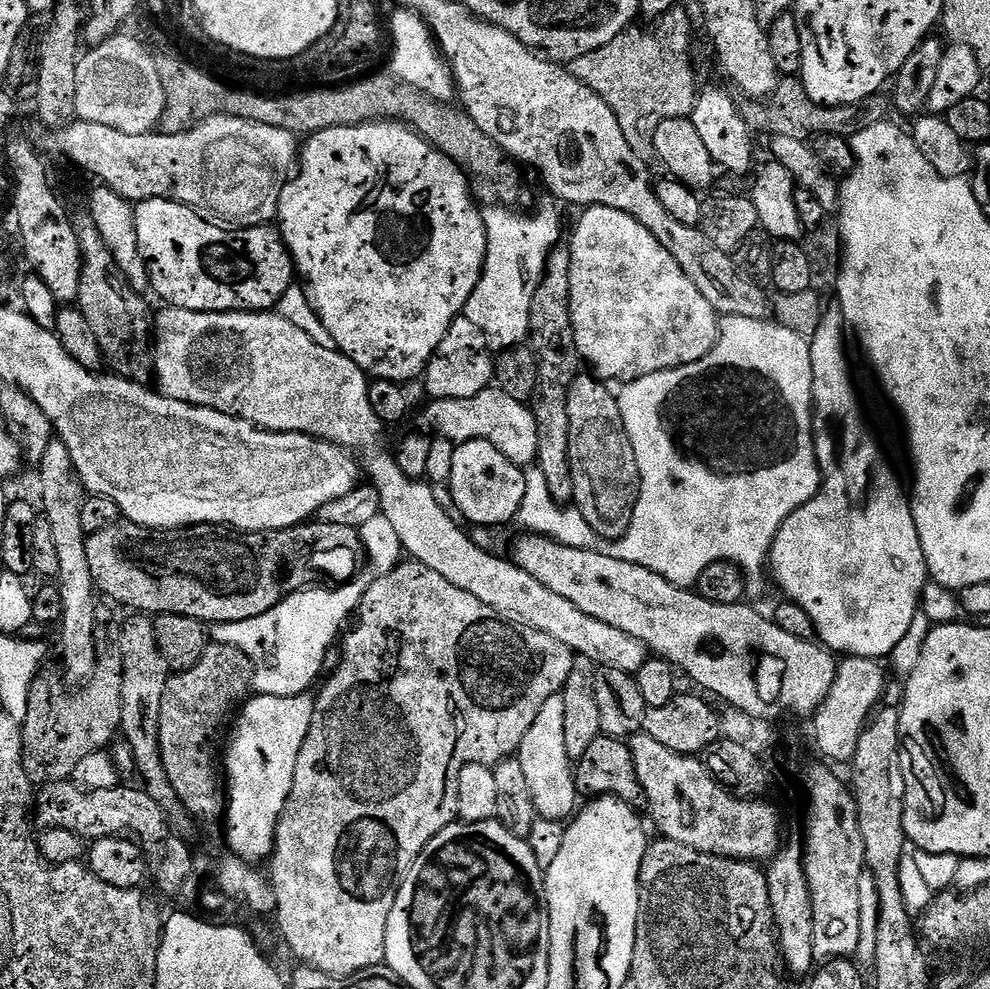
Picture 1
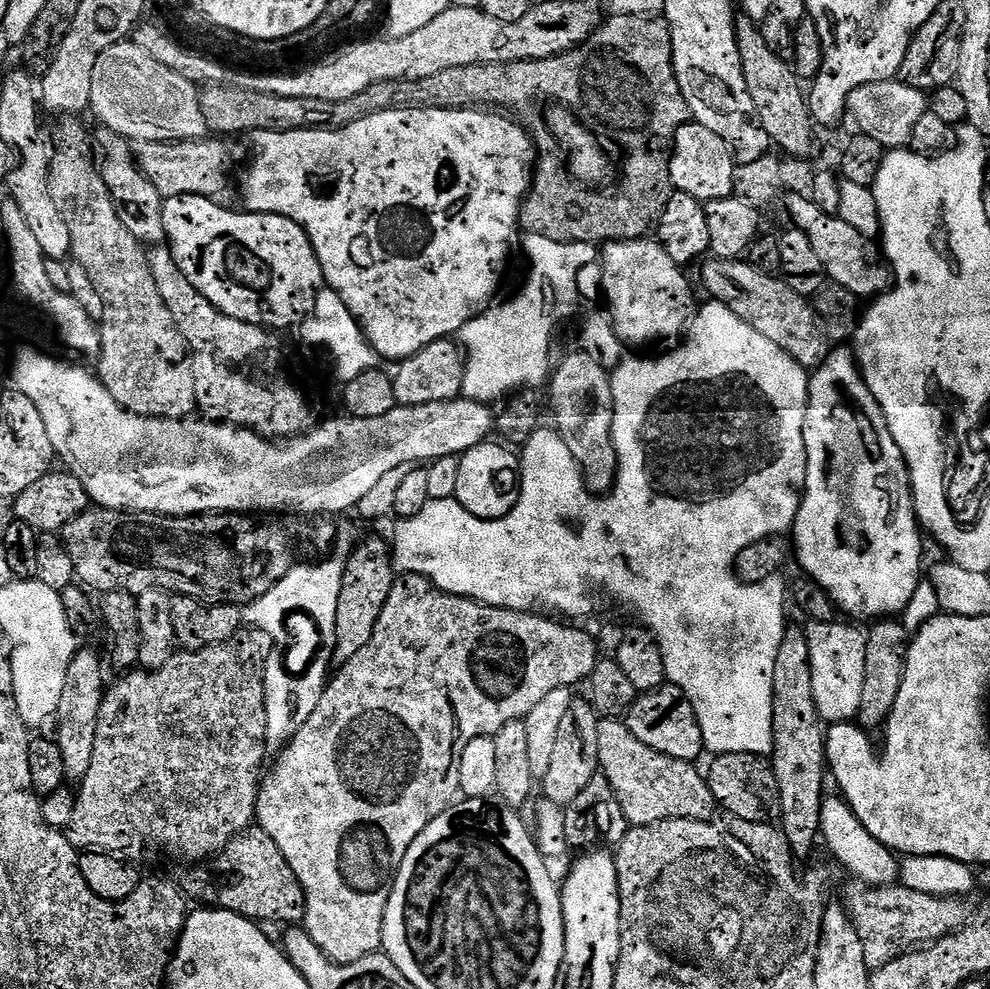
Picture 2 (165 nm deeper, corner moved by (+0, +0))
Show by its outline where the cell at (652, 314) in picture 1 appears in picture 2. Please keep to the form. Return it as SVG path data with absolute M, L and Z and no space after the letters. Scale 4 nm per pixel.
M655 239L613 240L603 245L598 263L602 273L602 296L608 299L612 323L625 345L672 340L689 327L694 307L692 288L684 277L685 269L676 264Z

